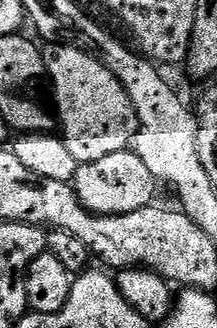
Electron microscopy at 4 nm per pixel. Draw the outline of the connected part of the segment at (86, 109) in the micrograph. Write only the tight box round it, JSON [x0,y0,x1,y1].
[44,43,137,165]

